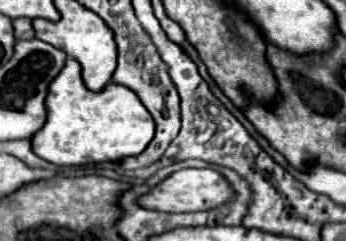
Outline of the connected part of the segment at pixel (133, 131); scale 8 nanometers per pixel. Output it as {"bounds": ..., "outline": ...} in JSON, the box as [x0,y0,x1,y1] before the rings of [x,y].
{"bounds":[30,57,154,167],"outline":[[[72,57],[66,59],[64,69],[60,71],[60,75],[48,87],[46,109],[48,109],[48,119],[46,119],[44,127],[40,131],[36,131],[36,135],[32,135],[30,143],[32,143],[32,151],[38,157],[42,157],[42,159],[46,159],[54,165],[74,165],[74,167],[78,167],[78,165],[88,165],[88,163],[120,161],[124,157],[142,153],[154,137],[154,119],[132,89],[128,89],[124,85],[118,85],[118,83],[108,83],[98,93],[90,91],[80,77],[80,65]]]}

